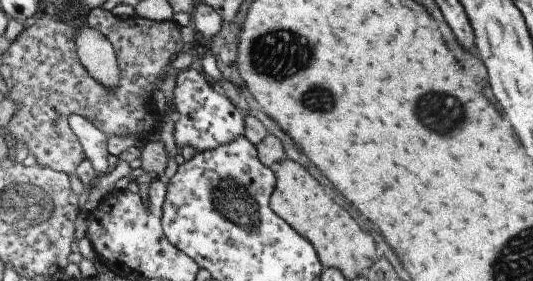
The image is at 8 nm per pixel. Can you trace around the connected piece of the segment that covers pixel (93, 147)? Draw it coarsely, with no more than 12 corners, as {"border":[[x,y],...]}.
{"border":[[79,114],[68,117],[85,159],[106,173],[108,136]]}

